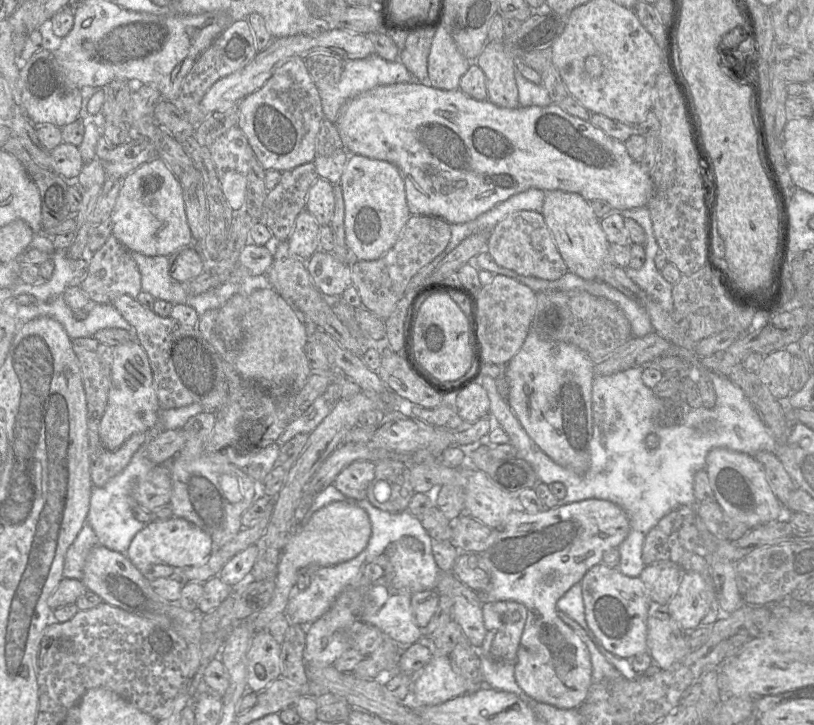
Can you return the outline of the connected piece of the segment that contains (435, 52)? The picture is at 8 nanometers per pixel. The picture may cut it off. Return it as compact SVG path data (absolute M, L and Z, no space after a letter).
M445 26L436 29L428 56L428 81L435 88L455 90L470 66Z

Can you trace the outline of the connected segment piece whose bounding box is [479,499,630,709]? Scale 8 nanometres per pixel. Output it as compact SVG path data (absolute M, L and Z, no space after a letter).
M588 499L561 503L543 512L530 514L513 510L503 527L492 529L488 547L482 554L490 574L490 584L479 593L482 602L515 601L527 609L527 619L517 652L514 676L519 687L531 698L561 709L577 709L588 696L592 680L589 651L579 636L558 617L557 601L593 566L602 562L606 551L626 539L630 524L626 513L607 500Z

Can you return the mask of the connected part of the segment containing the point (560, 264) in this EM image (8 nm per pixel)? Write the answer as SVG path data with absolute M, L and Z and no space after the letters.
M521 210L506 216L490 232L487 252L499 266L522 276L553 281L568 272L541 212Z

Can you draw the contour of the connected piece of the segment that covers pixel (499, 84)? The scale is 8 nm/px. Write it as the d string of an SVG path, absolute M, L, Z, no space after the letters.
M488 41L475 61L485 75L487 99L499 107L520 106L515 80L516 61L508 55L503 43Z

